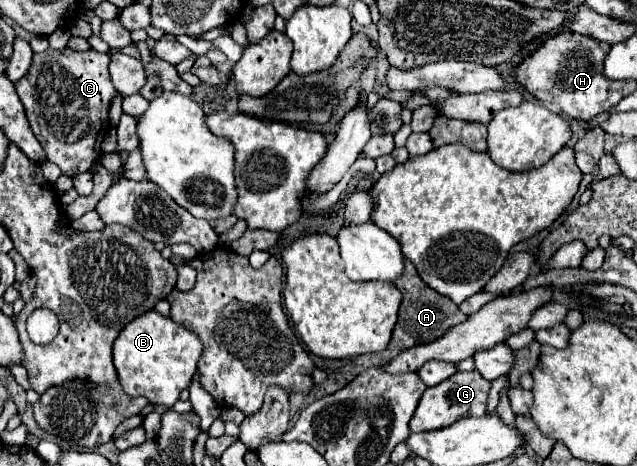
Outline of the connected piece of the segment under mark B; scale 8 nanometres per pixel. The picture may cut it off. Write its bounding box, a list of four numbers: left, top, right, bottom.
[112,311,200,407]

